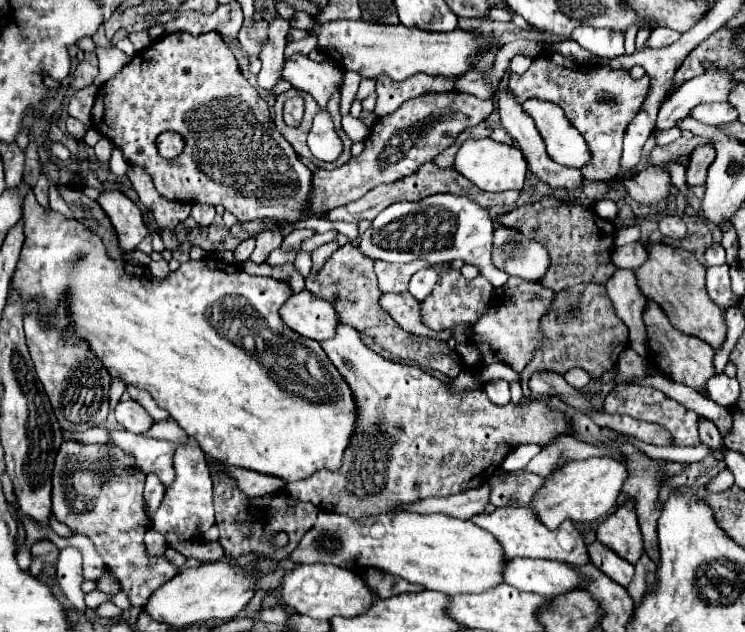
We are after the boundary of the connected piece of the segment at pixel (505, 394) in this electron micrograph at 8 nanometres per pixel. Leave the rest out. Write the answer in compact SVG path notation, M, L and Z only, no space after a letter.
M489 380L483 390L495 404L509 404L511 394L509 394L509 382L507 380Z

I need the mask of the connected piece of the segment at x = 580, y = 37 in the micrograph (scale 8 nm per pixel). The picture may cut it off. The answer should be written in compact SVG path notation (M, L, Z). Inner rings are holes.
M579 26L573 30L571 40L587 48L597 56L621 56L625 54L625 32L609 30L609 28L593 28L593 26Z

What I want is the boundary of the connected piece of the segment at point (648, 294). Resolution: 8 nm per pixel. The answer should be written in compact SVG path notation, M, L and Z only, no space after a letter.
M639 240L639 244L649 254L645 264L635 268L637 286L643 292L643 296L649 300L655 300L665 310L665 314L669 316L669 322L675 328L705 340L713 348L719 348L727 332L725 312L707 296L707 290L703 288L705 268L699 264L699 260L691 252L677 248L673 244L653 242L653 240Z

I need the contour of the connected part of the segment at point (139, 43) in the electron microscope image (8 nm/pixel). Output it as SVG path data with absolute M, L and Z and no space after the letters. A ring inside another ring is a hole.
M143 30L143 32L131 32L129 40L133 42L133 46L137 46L137 50L143 50L143 48L147 48L151 44L151 36L149 36L147 30Z

